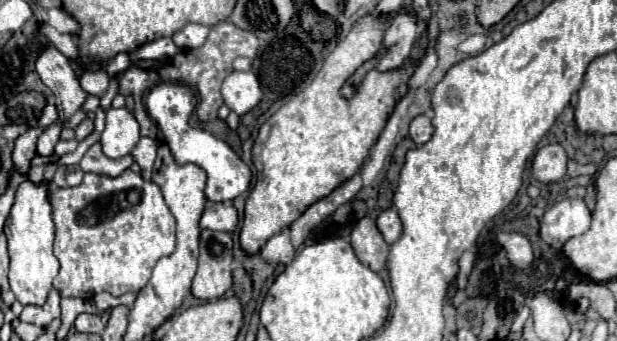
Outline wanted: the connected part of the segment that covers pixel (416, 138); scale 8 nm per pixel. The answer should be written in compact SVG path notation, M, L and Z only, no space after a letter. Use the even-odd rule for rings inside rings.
M420 115L420 117L416 117L416 119L410 123L410 137L412 137L412 141L414 141L416 145L424 145L426 141L430 141L432 133L434 133L432 121L430 121L430 117L426 117L426 115Z

